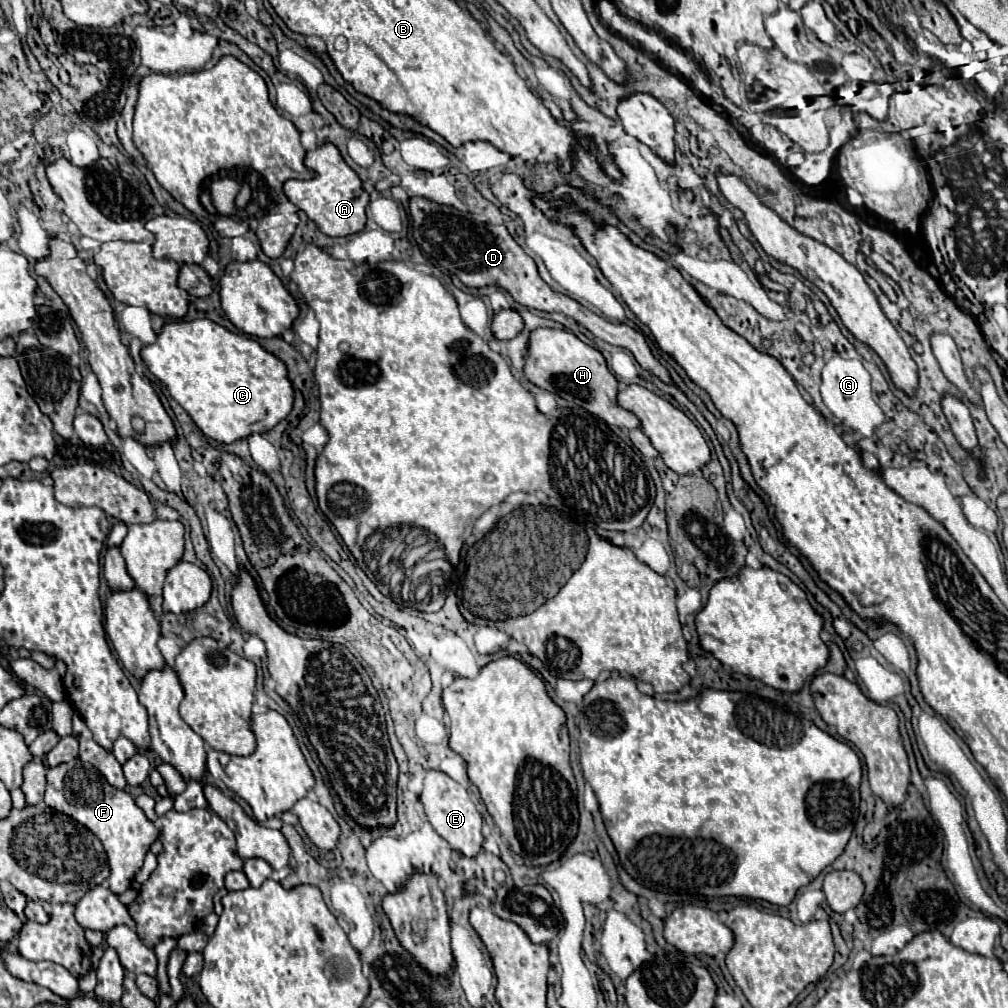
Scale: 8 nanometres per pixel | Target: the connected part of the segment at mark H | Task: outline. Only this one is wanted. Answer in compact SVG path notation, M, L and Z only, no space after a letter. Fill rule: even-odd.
M545 327L531 331L523 373L539 389L555 393L555 395L587 409L591 415L597 415L599 419L603 419L609 425L625 427L625 429L641 427L639 419L631 411L617 405L617 379L609 371L605 357L595 347L583 343L571 331L545 329Z

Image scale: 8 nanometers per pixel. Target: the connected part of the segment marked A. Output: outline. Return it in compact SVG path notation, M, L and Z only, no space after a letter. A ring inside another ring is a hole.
M331 143L317 147L305 155L305 165L313 169L315 177L309 181L285 181L283 191L293 205L307 213L307 217L329 237L345 237L365 227L365 207L369 195L361 187L357 173L343 161L339 149Z

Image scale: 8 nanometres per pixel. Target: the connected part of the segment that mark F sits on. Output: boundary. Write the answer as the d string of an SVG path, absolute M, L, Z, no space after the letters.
M83 761L61 763L53 769L47 769L47 789L43 799L51 809L65 813L85 825L95 837L103 843L109 861L109 889L119 895L131 887L131 877L143 867L143 857L149 851L151 843L159 839L157 827L145 817L145 813L135 805L133 797L125 791L111 787L105 777Z

